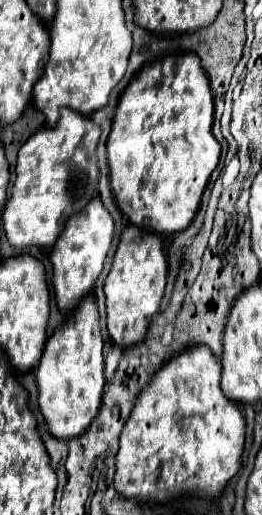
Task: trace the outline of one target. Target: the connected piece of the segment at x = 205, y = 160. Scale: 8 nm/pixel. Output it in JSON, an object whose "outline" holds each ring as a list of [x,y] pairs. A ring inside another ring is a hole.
{"outline":[[[192,52],[178,54],[178,56],[167,55],[162,57],[160,62],[147,64],[122,92],[116,106],[114,120],[112,120],[112,130],[110,130],[110,136],[108,136],[108,142],[106,142],[106,152],[108,152],[108,168],[110,168],[110,186],[112,186],[116,204],[132,224],[136,224],[140,228],[146,228],[146,232],[158,232],[158,234],[176,234],[176,232],[182,232],[182,230],[188,228],[188,224],[194,218],[194,212],[198,210],[198,204],[200,204],[202,192],[206,188],[206,182],[208,182],[208,178],[210,178],[210,174],[216,168],[218,158],[220,158],[220,144],[212,136],[212,116],[214,116],[214,104],[212,104],[210,82],[208,82],[208,76],[202,70],[200,58]]]}

